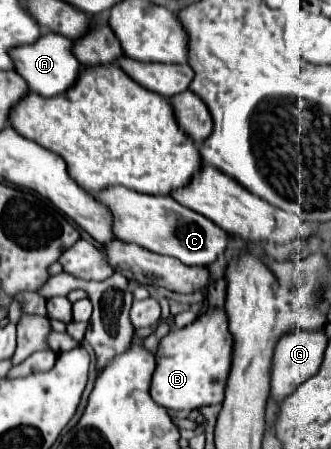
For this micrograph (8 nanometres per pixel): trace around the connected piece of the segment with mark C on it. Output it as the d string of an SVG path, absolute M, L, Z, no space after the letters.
M111 186L111 190L91 196L111 210L115 238L133 242L155 254L173 256L187 266L207 266L215 262L217 256L227 248L229 236L217 224L193 210L187 210L171 196L139 194L133 190L123 190L121 186Z

